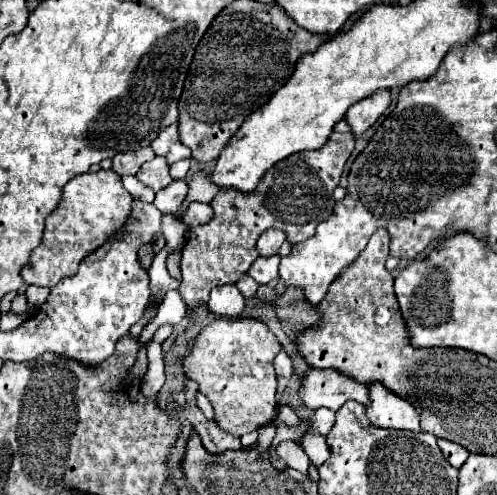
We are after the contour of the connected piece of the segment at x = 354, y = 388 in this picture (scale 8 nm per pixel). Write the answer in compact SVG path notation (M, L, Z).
M310 369L306 377L302 379L300 397L306 407L320 409L328 407L332 411L338 411L346 401L354 399L368 407L368 385L356 383L356 379L340 373L340 371L320 371Z

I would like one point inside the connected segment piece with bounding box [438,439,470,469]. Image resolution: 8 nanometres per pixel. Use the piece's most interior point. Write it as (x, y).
(454, 453)

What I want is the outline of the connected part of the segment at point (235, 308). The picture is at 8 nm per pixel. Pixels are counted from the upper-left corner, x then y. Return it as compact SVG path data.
M236 285L214 287L209 296L209 310L220 317L240 317L238 297L242 297L242 293Z

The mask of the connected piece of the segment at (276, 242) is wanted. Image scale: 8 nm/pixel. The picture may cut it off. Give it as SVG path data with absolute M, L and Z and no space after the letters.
M268 229L268 231L264 231L264 233L260 235L260 239L258 239L258 253L260 253L262 257L276 255L276 251L278 251L278 247L284 243L284 239L286 239L286 235L284 235L284 231L280 231L280 229Z

